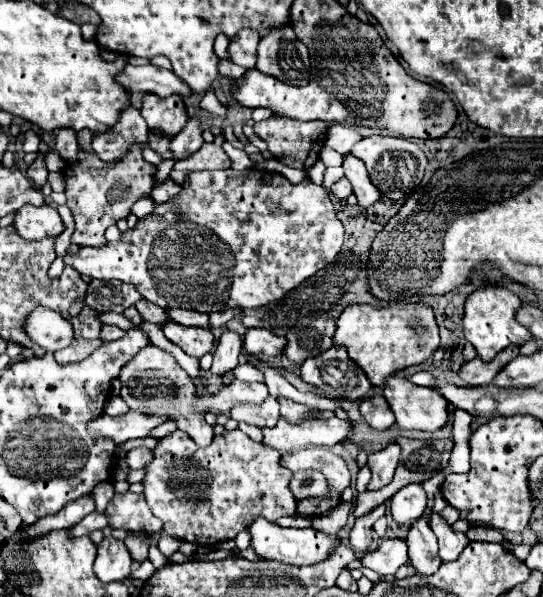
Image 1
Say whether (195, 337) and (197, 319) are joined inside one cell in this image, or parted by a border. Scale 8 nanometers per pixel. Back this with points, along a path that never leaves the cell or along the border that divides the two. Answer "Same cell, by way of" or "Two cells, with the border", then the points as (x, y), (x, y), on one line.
Two cells, with the border (168, 319), (174, 320), (179, 324), (183, 324), (183, 326), (208, 327)

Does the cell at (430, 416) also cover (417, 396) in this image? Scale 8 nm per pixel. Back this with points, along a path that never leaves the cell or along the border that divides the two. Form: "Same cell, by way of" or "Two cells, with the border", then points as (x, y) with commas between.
Same cell, by way of (424, 418)

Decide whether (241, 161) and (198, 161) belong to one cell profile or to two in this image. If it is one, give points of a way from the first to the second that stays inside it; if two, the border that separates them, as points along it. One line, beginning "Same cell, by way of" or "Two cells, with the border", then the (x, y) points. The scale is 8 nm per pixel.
Two cells, with the border (222, 146), (222, 148), (225, 150), (226, 154), (232, 161), (232, 166), (230, 168)

